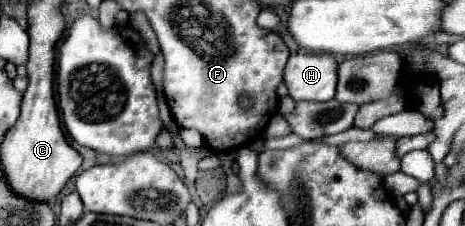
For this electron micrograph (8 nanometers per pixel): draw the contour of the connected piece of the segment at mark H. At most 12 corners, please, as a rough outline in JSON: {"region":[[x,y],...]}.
{"region":[[290,54],[284,82],[294,100],[336,94],[330,54]]}

